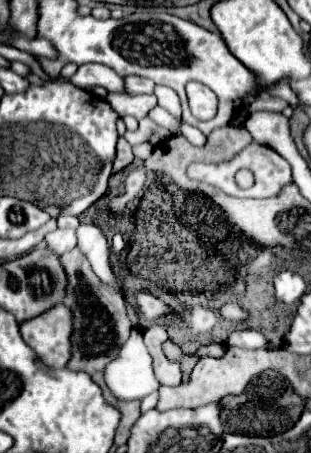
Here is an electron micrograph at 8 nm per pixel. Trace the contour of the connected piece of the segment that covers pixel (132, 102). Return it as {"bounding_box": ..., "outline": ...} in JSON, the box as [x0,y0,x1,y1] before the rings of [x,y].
{"bounding_box":[106,94,156,120],"outline":[[[108,94],[106,102],[116,110],[116,114],[120,118],[134,116],[136,120],[142,120],[142,118],[146,118],[148,110],[156,106],[156,96],[154,94],[138,94],[138,96]]]}

